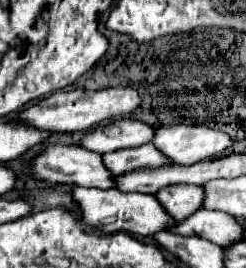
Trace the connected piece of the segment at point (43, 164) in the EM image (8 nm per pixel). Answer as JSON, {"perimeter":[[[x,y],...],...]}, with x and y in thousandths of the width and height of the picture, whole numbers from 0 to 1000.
{"perimeter":[[[195,541],[171,578],[154,578],[122,608],[122,653],[138,668],[179,668],[203,683],[301,683],[325,698],[390,698],[390,705],[463,705],[472,660],[423,623],[415,586],[398,571],[366,571],[341,549],[268,549],[268,541]]]}

